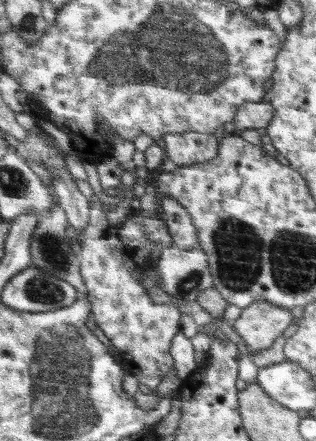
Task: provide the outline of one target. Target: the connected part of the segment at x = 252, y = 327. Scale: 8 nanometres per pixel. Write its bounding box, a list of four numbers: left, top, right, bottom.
[232,300,295,356]

